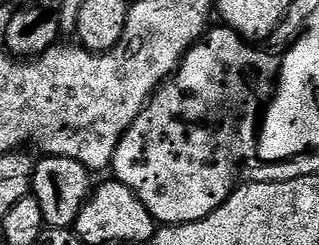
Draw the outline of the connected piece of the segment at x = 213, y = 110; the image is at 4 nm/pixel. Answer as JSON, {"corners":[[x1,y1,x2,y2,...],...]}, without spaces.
{"corners":[[208,29,191,47,175,73,147,99,143,111,117,144,114,181,125,184,149,208,156,223,163,226,184,226,205,220,205,216,221,208,237,185,235,173,240,173,250,154,257,150,261,107,269,94,263,85,276,77,277,58,263,50,254,50,251,47,254,45,235,30,218,29]]}

